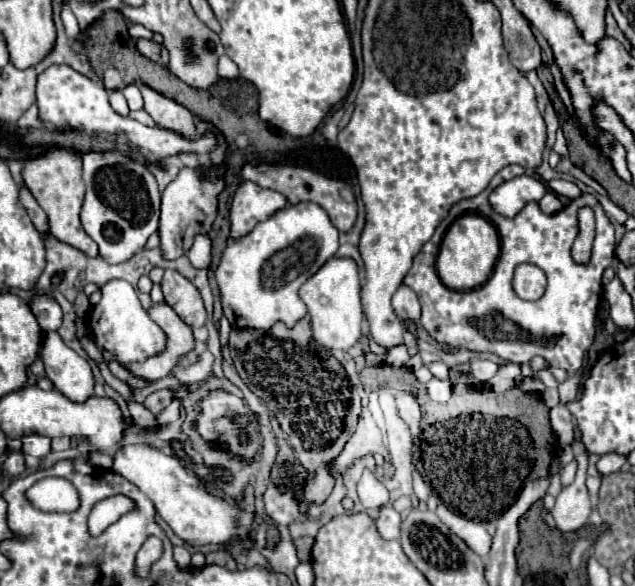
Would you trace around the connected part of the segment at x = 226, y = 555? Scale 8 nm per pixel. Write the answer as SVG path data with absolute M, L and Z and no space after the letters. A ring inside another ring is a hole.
M216 550L216 552L212 552L212 554L208 554L206 556L206 564L210 566L210 564L216 564L216 566L226 566L228 570L236 570L236 562L232 560L232 556L230 556L230 552L226 552L226 550Z

